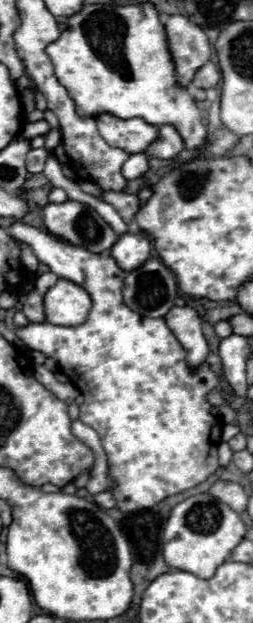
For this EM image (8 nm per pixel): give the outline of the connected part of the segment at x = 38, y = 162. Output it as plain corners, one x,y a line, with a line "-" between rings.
47,148
29,150
29,154
27,154
27,172
39,174
39,172
43,170
43,166
45,166
49,154
51,154
51,150
47,150

